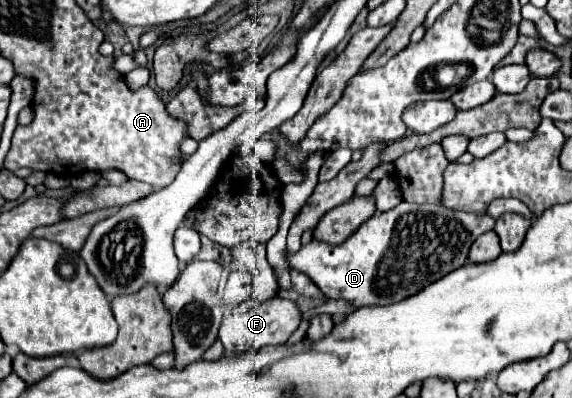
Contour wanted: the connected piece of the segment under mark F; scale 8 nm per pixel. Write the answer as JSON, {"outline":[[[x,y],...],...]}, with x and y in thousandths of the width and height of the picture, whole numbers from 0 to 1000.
{"outline":[[[481,741],[481,746],[474,746],[460,761],[446,761],[435,746],[418,771],[411,771],[411,776],[404,776],[390,791],[390,812],[386,812],[386,827],[383,827],[383,852],[393,872],[393,882],[400,882],[400,887],[446,882],[446,877],[463,872],[463,867],[498,862],[519,832],[523,812],[526,812],[526,781],[523,781],[519,756],[491,746],[491,771],[488,771],[488,741]]]}

